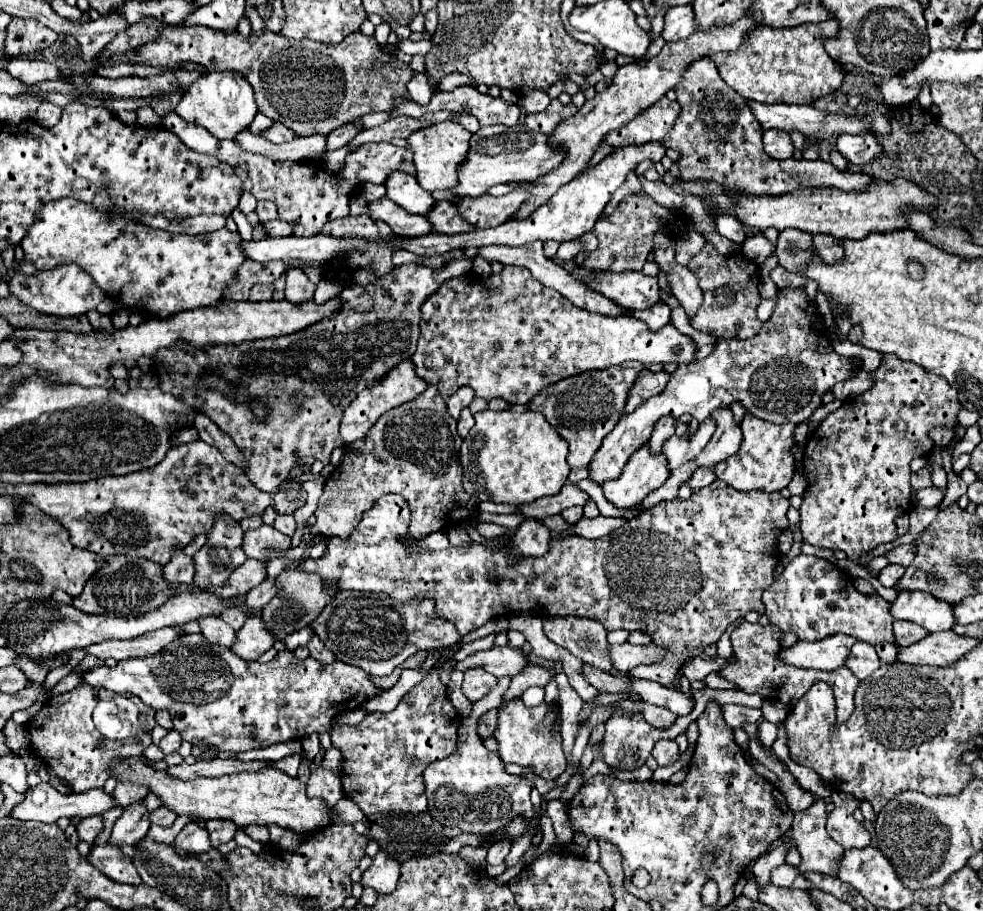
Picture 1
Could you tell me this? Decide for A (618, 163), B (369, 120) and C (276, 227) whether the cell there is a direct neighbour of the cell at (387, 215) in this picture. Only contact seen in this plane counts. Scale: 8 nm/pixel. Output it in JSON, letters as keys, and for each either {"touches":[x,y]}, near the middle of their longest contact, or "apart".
{"A":{"touches":[419,236]},"B":"apart","C":"apart"}

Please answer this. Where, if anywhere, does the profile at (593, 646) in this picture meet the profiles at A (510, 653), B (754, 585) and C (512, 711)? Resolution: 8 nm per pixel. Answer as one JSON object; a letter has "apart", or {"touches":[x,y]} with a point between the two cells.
{"A":"apart","B":{"touches":[579,617]},"C":"apart"}

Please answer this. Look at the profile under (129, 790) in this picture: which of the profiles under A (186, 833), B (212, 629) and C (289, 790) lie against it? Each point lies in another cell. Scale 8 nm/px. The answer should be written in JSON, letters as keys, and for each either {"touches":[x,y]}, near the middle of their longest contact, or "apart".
{"A":"apart","B":"apart","C":{"touches":[136,784]}}

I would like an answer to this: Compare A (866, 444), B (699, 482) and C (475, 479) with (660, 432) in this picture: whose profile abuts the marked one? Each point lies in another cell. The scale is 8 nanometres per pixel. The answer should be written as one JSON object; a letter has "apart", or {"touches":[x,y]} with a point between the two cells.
{"A":"apart","B":"apart","C":"apart"}

